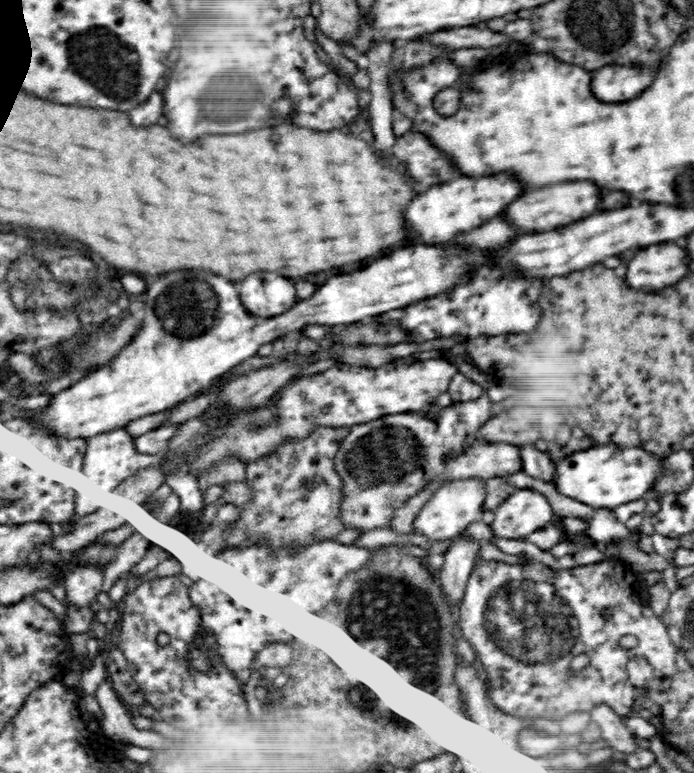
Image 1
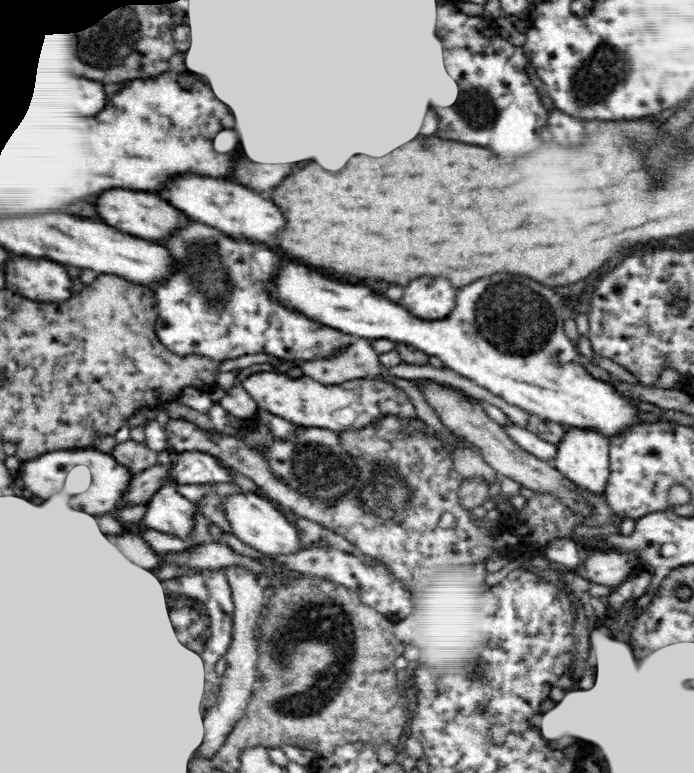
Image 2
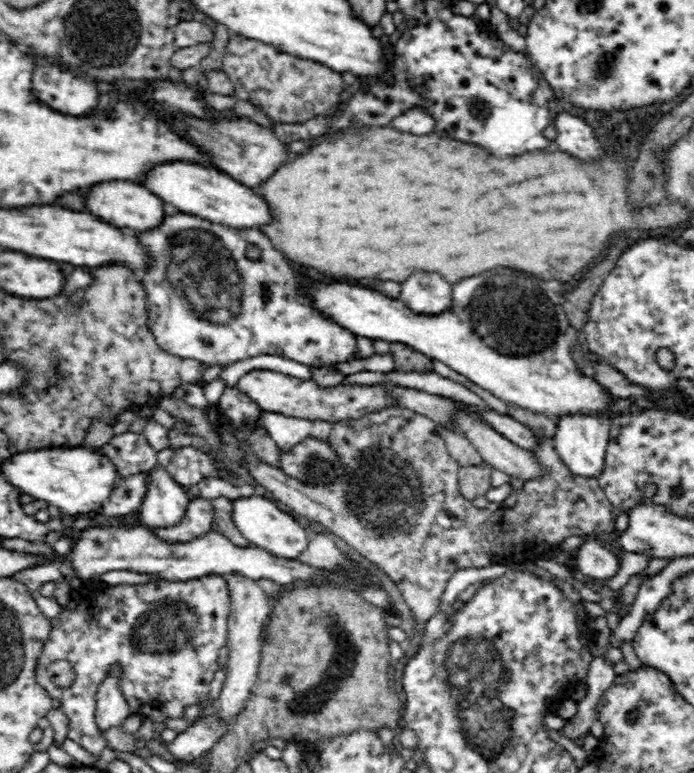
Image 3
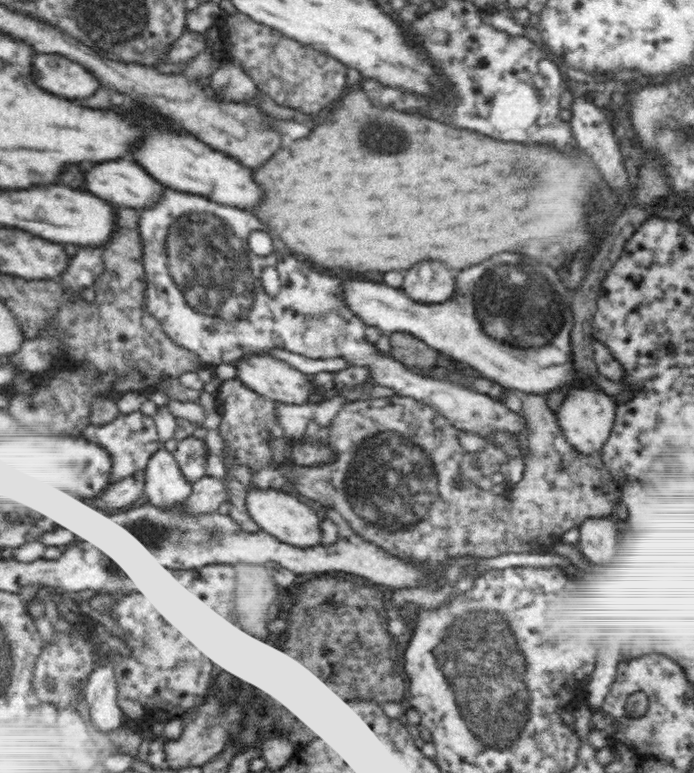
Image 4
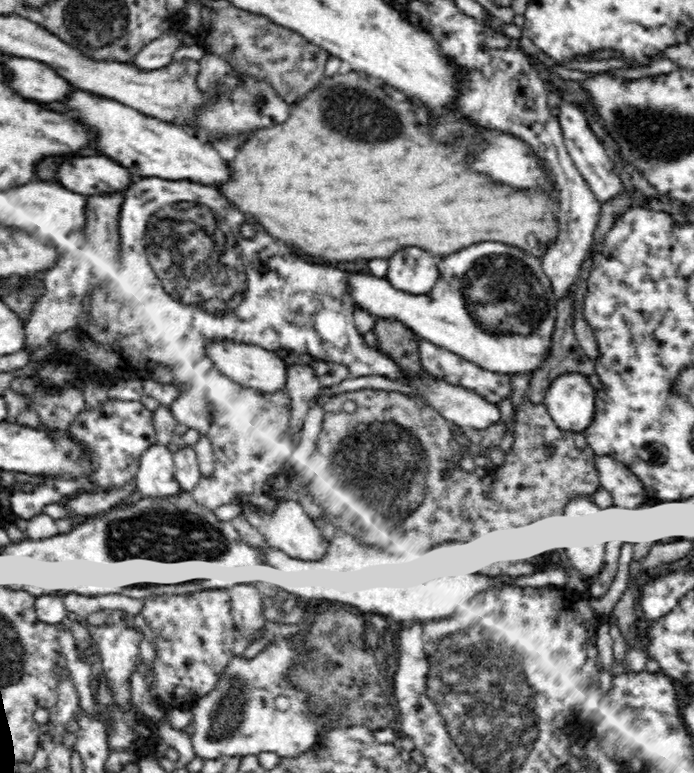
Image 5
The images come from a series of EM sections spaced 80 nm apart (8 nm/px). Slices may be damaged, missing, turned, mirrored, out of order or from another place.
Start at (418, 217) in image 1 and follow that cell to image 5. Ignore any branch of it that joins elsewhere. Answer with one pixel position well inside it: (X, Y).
(148, 148)

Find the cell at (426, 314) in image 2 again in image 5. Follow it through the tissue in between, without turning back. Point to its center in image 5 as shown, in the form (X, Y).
(414, 272)

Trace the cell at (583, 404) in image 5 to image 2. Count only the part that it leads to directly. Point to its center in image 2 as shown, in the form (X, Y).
(584, 456)

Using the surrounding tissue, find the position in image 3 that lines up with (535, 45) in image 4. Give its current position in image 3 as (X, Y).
(525, 60)

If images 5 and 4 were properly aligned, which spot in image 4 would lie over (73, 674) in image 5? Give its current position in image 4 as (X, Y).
(57, 680)

